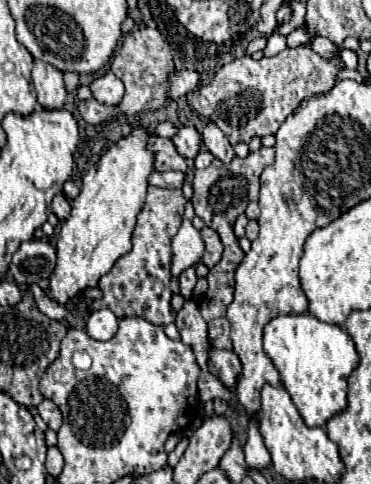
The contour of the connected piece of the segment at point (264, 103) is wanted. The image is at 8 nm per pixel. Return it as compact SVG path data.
M311 46L285 48L277 56L263 56L261 60L253 60L251 56L235 58L223 64L207 86L199 86L193 92L191 108L205 120L217 124L231 146L239 142L249 144L253 136L265 138L275 134L301 100L329 92L341 68L343 60L339 52L331 58L323 58L313 52Z

